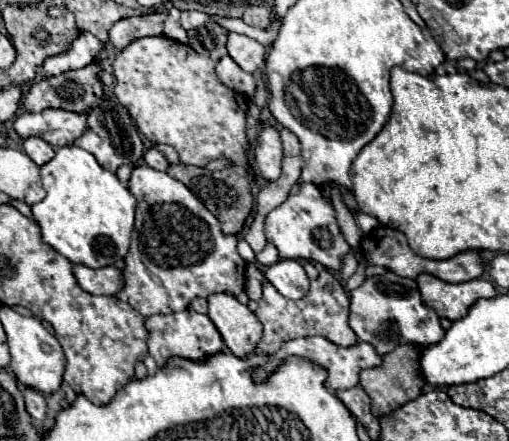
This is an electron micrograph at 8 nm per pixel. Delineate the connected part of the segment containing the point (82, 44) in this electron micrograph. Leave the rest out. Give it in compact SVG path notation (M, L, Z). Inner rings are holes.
M81 33L69 51L49 57L43 67L39 69L39 73L43 77L51 77L69 69L81 69L87 67L89 63L93 63L93 59L105 49L105 43L101 43L97 37L93 37L91 33Z

